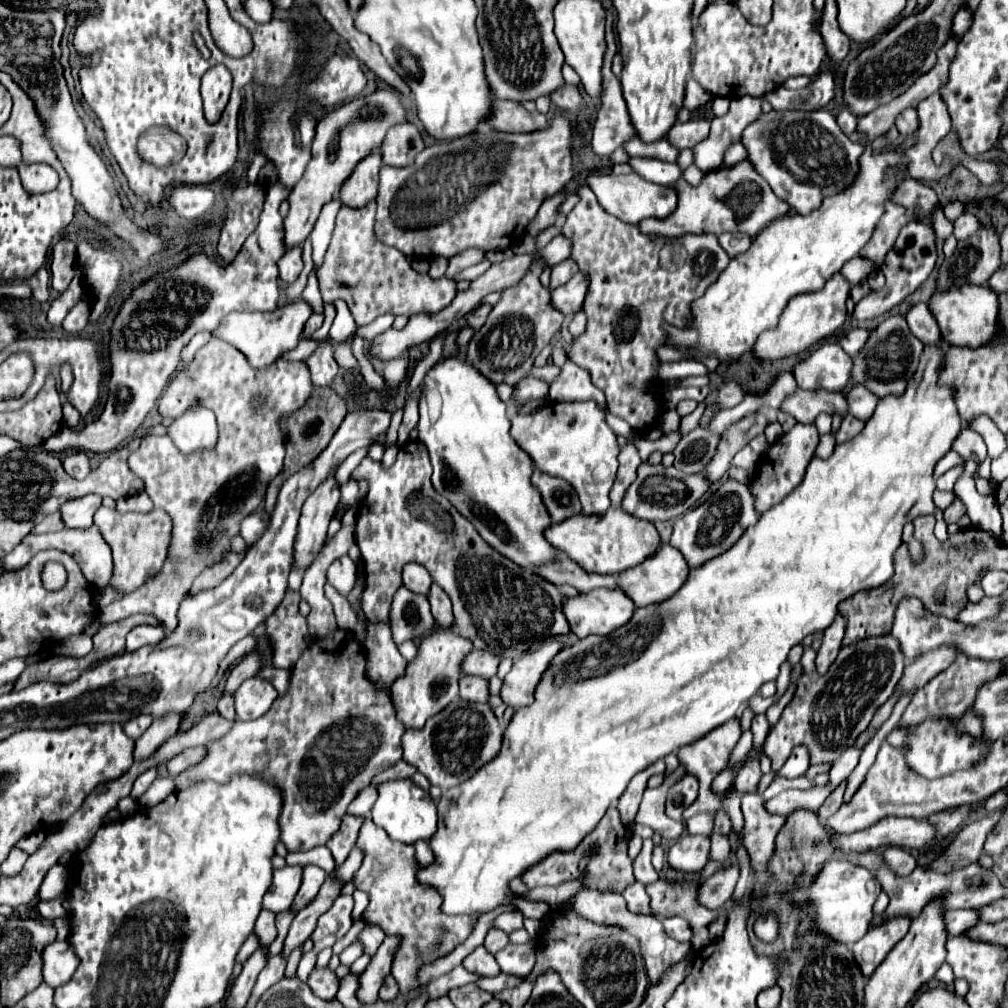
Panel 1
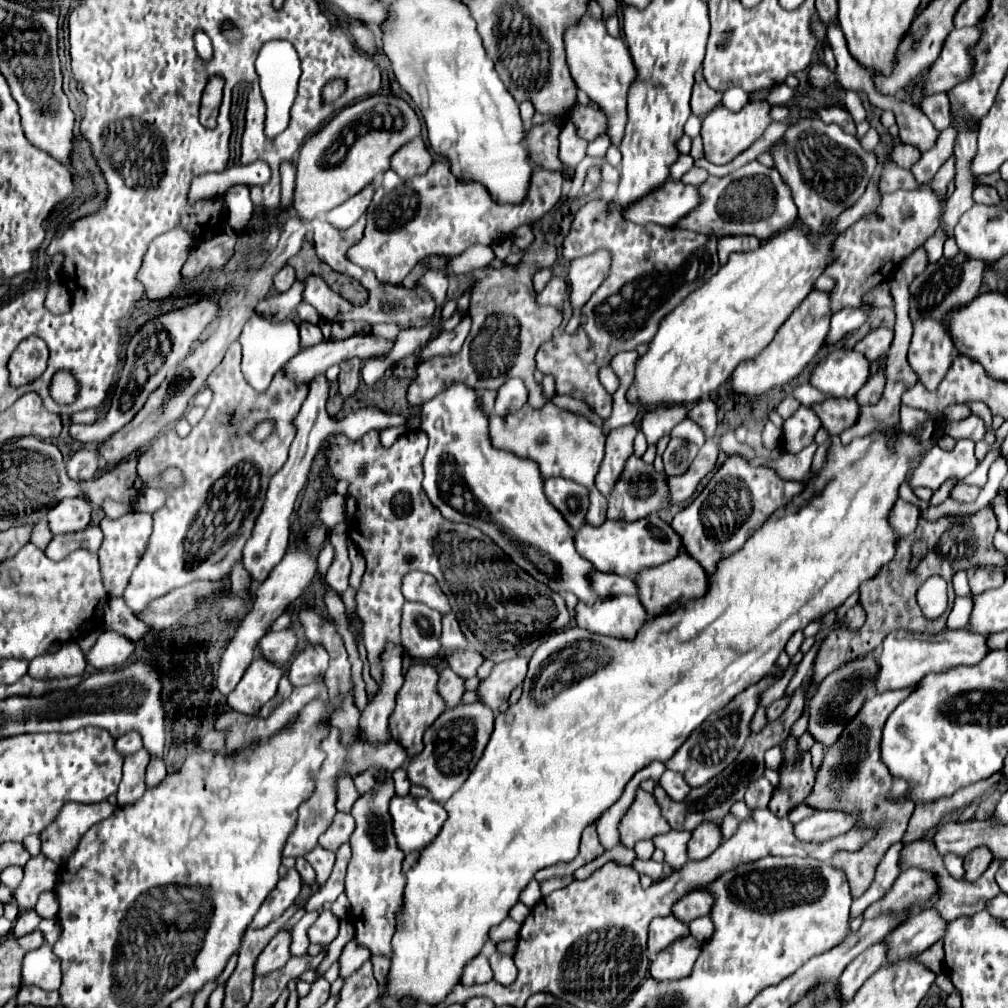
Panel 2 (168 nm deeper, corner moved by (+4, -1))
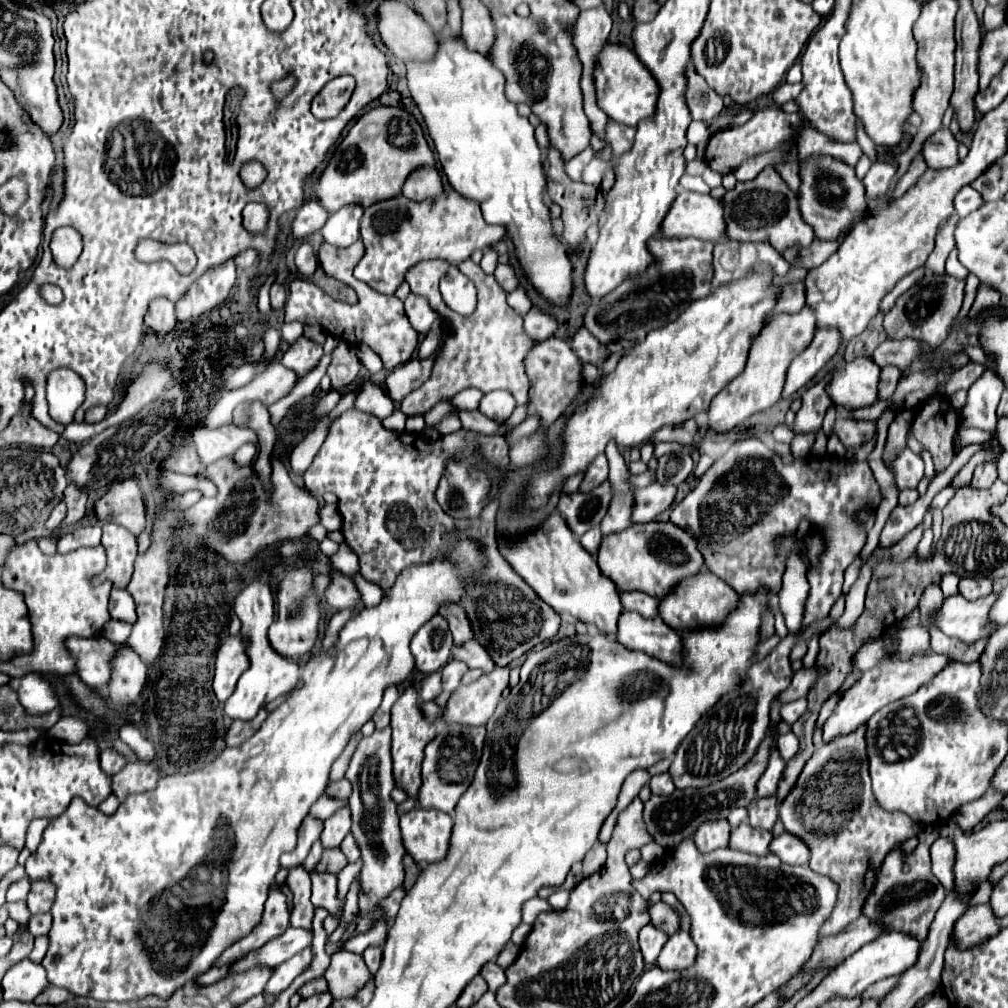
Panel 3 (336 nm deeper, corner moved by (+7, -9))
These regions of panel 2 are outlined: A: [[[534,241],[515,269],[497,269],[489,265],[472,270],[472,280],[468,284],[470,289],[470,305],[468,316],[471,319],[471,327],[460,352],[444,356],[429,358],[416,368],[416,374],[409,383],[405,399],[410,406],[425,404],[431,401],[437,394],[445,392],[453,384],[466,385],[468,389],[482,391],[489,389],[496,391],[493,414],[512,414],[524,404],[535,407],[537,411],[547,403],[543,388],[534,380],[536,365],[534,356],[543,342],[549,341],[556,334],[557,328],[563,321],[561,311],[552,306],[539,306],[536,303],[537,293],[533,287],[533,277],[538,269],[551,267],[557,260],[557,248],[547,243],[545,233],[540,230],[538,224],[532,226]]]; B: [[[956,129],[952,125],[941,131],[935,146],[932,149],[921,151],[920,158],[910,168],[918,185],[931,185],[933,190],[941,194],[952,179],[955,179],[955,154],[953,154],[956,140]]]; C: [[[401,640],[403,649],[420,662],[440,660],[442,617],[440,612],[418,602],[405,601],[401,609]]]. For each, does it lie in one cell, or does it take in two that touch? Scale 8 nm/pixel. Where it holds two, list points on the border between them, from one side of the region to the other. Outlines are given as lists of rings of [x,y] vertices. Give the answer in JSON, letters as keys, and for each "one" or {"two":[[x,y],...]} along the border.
{"A":{"two":[[497,391],[510,377],[518,377],[527,390],[527,403]]},"B":{"two":[[952,153],[935,172],[930,183]]},"C":"one"}

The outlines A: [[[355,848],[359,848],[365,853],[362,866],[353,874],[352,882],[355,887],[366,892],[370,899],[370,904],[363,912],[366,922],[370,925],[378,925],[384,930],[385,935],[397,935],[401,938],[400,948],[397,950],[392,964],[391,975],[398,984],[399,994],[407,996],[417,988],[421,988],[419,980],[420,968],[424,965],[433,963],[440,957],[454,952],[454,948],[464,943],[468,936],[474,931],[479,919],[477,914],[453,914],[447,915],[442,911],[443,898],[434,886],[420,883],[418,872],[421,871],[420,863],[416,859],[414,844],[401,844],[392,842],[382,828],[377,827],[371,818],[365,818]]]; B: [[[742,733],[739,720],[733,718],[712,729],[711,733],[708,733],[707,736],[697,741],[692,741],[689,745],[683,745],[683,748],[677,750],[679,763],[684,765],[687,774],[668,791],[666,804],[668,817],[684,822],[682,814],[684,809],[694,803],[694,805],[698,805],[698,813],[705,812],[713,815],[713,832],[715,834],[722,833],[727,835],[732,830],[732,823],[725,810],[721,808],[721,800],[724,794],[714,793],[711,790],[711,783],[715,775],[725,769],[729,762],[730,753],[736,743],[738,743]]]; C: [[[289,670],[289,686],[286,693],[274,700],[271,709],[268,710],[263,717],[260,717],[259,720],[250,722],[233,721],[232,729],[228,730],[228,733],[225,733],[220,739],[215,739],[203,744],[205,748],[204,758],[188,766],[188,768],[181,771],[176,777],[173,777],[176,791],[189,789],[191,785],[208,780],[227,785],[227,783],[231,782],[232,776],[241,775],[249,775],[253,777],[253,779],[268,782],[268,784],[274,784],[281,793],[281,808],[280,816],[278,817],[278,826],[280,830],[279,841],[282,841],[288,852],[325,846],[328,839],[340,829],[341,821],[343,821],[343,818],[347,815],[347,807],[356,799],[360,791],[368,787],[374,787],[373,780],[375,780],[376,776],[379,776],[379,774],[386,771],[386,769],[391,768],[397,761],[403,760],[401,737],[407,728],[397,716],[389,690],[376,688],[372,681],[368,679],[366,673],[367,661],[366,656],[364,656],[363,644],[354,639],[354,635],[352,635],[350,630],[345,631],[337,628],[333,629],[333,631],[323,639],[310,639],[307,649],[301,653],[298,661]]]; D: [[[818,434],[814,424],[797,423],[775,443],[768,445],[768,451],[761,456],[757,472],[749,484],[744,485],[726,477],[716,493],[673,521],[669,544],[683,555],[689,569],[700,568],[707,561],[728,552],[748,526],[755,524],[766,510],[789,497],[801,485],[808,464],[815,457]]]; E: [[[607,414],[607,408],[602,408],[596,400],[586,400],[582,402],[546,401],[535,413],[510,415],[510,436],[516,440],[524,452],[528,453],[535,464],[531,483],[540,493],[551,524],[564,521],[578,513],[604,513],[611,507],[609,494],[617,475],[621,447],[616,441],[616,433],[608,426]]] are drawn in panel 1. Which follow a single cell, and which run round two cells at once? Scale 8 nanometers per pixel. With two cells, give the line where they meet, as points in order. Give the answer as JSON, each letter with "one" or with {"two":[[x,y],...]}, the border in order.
{"A":"one","B":{"two":[[687,774],[691,773],[699,783],[698,795],[694,802]]},"C":"one","D":{"two":[[748,484],[748,492],[752,498],[753,513],[757,517]]},"E":{"two":[[535,468],[563,478],[575,491],[580,503],[581,512]]}}

